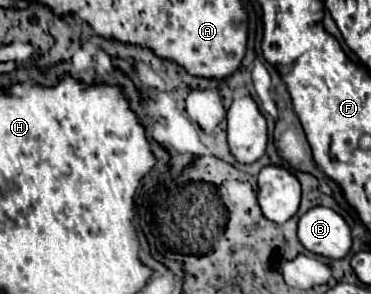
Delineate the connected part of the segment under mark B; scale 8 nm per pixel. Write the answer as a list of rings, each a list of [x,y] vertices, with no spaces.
[[[313,207],[299,217],[301,245],[327,259],[343,259],[351,249],[351,231],[341,215],[327,207]]]

